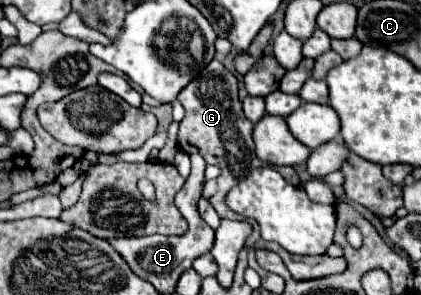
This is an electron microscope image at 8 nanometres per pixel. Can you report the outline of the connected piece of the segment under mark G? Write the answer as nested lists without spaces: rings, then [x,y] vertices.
[[[213,59],[191,83],[179,93],[179,101],[185,107],[185,119],[179,125],[179,149],[185,153],[199,153],[205,163],[213,163],[221,167],[221,177],[215,181],[205,181],[203,197],[215,207],[221,219],[233,219],[233,221],[247,221],[253,228],[251,235],[247,237],[247,243],[255,243],[260,239],[260,229],[258,223],[243,215],[235,215],[227,205],[223,203],[227,191],[239,183],[239,179],[245,179],[251,169],[269,165],[263,163],[255,155],[251,131],[253,123],[245,119],[241,101],[237,97],[237,79],[233,73],[229,73],[221,61]]]

